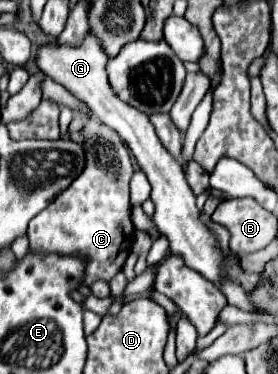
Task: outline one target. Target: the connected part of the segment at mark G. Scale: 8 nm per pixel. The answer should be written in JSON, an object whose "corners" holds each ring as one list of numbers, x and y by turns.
{"corners":[[88,32,84,36,84,42,80,46,64,46,58,42,48,42,48,44,38,46,38,52,36,52,36,66,40,68,40,72,50,76,54,82,62,84,76,98,84,100,88,104,88,108,92,110,92,114,96,114,96,118,104,126,118,132,120,138,126,142,126,146,130,148,130,154,136,158,140,170,146,174,146,178,152,186,150,198,156,206,154,224,168,238,170,252,180,256,188,268,200,272,212,284,220,286,222,280,232,280,232,282,240,284,246,294,250,294,260,284,260,274,244,272,240,268,240,256,224,254,220,250,214,232,206,226,206,222,200,222,200,210,196,208,196,198,184,178,184,172,182,172,178,160,174,160,166,152,166,148,160,144,148,116,144,112,132,108,130,104,124,104,112,92,112,88,106,80,106,72,104,72,106,62,108,62,108,56,106,56,104,48,100,46,100,42,96,40,96,36,92,36,92,32]]}

